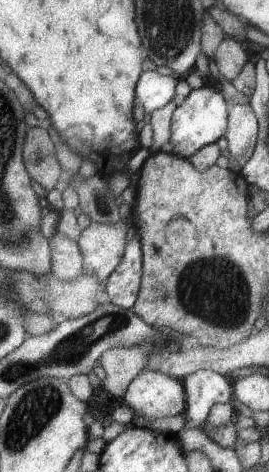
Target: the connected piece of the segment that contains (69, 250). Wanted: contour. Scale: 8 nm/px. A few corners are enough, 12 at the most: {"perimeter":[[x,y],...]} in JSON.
{"perimeter":[[57,232],[52,238],[54,273],[80,277],[85,257],[80,241]]}

